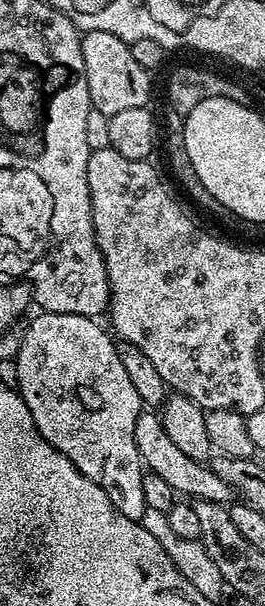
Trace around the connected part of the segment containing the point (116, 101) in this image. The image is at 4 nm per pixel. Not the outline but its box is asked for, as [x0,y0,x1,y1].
[81,31,154,118]

